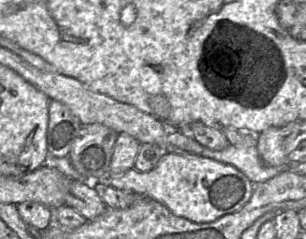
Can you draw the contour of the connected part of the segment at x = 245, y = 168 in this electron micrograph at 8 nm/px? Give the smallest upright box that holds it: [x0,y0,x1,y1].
[201,144,285,184]

